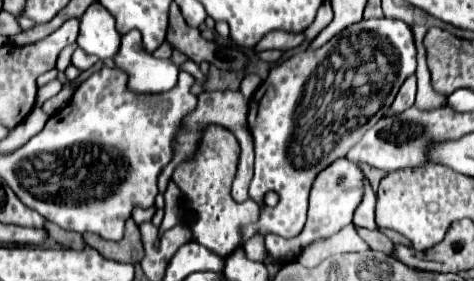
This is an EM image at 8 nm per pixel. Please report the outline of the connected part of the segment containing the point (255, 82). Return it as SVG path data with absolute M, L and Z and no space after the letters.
M249 74L249 76L245 76L243 78L243 82L241 82L241 94L245 96L245 98L249 98L253 92L255 92L255 88L261 84L261 78L257 76L257 74Z

